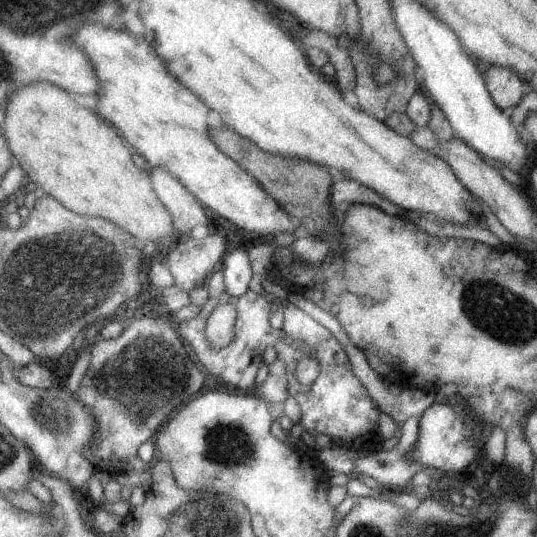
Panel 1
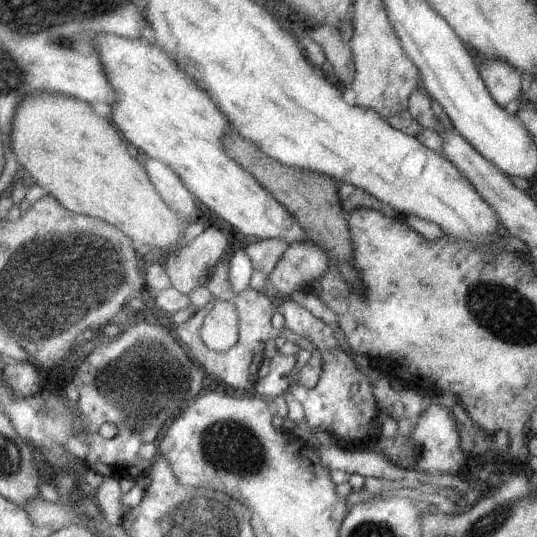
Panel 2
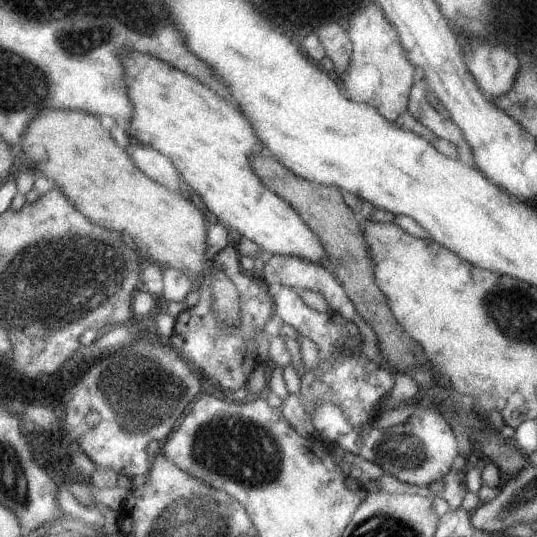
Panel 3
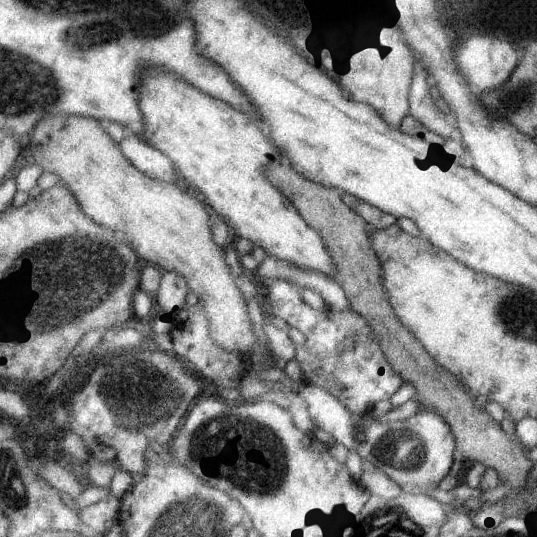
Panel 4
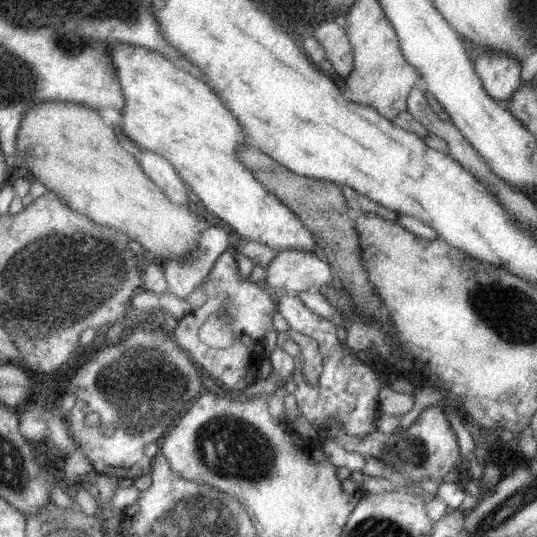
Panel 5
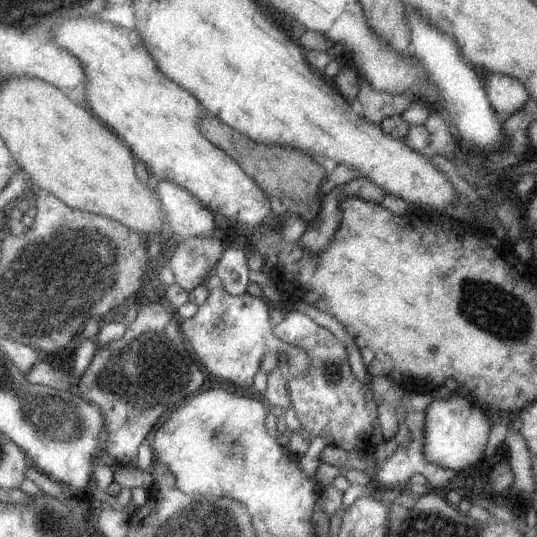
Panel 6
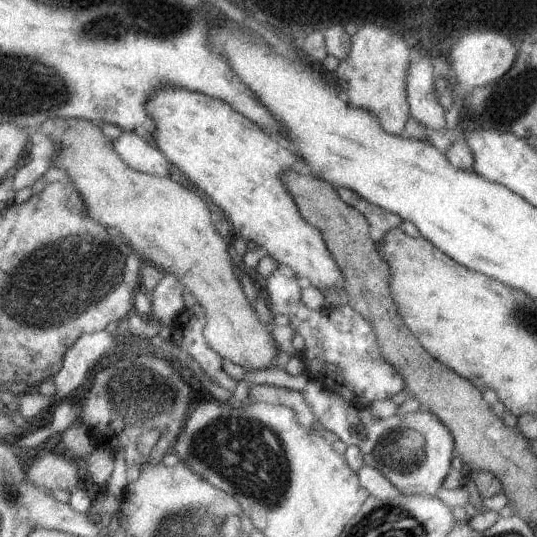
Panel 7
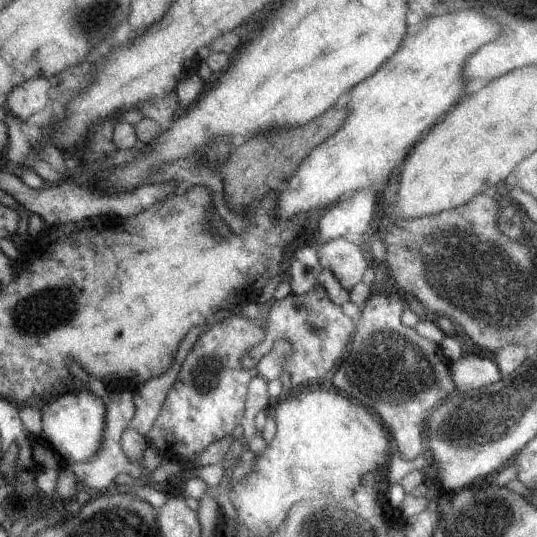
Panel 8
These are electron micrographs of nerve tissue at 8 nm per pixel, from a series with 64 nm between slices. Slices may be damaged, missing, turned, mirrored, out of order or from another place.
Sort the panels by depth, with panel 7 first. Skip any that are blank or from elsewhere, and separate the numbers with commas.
7, 4, 3, 5, 2, 1, 6, 8

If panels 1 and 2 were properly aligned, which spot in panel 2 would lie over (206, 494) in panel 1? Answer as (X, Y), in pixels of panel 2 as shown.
(206, 494)

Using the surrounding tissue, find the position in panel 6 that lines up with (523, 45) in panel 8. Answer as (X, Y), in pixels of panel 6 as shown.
(13, 45)

